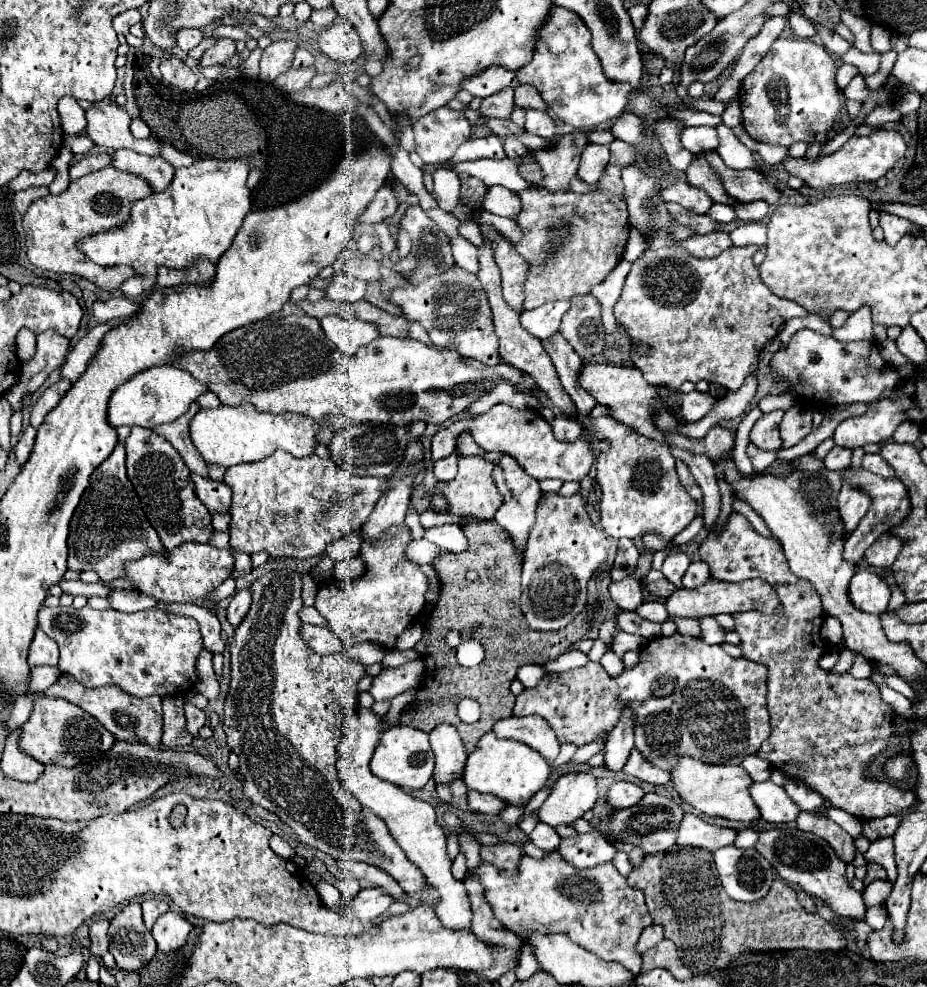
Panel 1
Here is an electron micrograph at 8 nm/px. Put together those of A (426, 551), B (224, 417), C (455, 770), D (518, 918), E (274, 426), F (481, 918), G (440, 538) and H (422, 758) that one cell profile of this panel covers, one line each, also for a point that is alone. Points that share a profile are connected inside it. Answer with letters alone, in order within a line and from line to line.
A
B E
C
D
F
G
H

